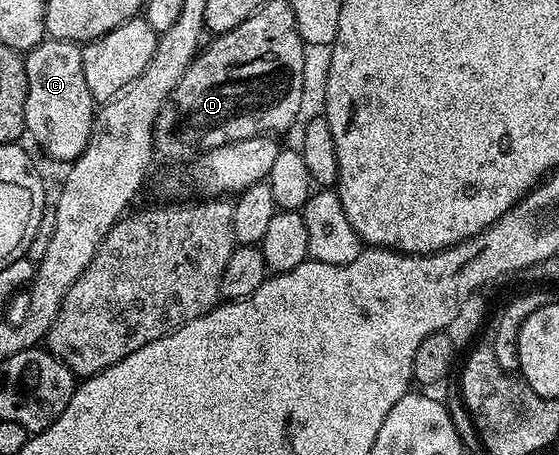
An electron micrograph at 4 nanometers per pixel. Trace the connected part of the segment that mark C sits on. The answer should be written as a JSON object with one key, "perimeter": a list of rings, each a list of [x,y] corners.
{"perimeter":[[[45,38],[25,52],[25,134],[31,135],[54,159],[73,161],[84,153],[94,128],[96,104],[84,81],[82,47],[63,39]]]}

